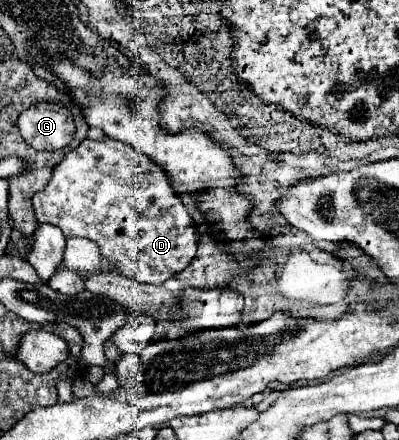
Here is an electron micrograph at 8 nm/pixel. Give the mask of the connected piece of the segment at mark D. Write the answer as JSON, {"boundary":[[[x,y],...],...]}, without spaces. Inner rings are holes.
{"boundary":[[[84,139],[74,151],[66,153],[60,165],[54,167],[50,183],[38,191],[32,201],[38,223],[56,225],[66,237],[86,237],[96,241],[102,257],[118,263],[120,273],[134,281],[162,285],[168,277],[182,271],[196,255],[194,219],[172,191],[164,169],[122,141]]]}

